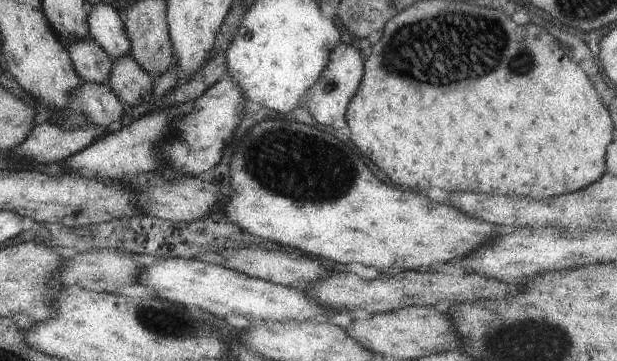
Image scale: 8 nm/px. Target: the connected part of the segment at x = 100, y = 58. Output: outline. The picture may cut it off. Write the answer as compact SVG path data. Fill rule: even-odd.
M87 37L68 42L66 49L73 69L81 80L107 84L112 62L100 45Z

